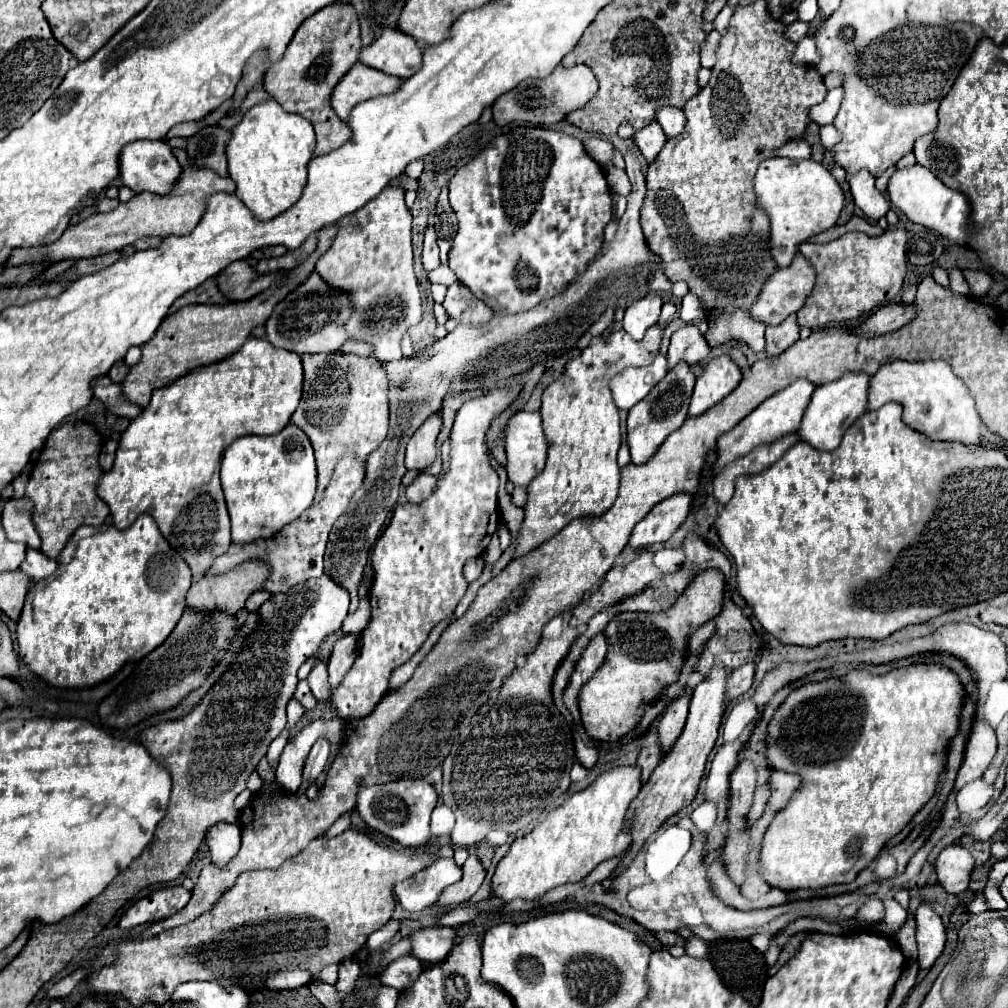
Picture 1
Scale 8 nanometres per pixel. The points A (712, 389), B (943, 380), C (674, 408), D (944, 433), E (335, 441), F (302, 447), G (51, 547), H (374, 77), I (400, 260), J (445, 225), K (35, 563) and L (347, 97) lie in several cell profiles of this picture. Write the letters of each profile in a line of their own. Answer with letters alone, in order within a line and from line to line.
A
B D
C
E
F
G
H L
I
J
K

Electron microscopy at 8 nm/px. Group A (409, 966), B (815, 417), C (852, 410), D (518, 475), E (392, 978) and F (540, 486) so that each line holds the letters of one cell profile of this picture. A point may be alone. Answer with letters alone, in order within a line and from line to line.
A E
B C
D
F

